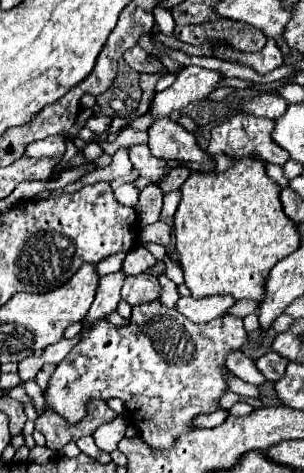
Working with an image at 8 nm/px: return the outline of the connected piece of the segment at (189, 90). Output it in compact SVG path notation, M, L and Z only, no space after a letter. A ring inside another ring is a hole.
M187 66L177 76L173 86L155 94L155 100L151 102L151 110L147 114L135 118L129 126L135 130L147 132L157 118L165 118L175 110L185 110L193 102L207 100L207 96L213 90L217 90L221 80L225 80L225 76L217 70Z

